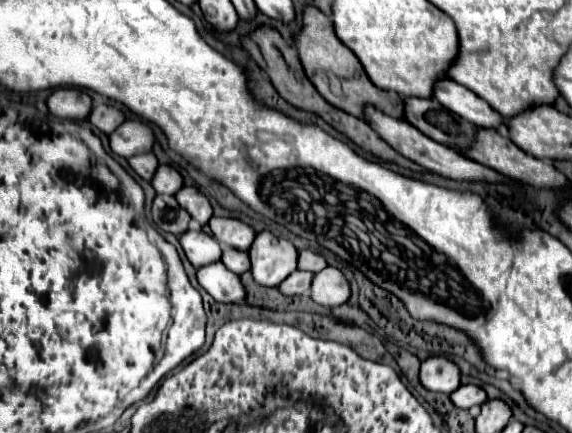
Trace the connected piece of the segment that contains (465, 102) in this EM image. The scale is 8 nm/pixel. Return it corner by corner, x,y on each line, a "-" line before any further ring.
441,78
433,86
433,98
439,100
447,110
459,114
461,118
473,122
481,128
501,128
499,114
477,94
473,94
469,88
457,84
451,78

